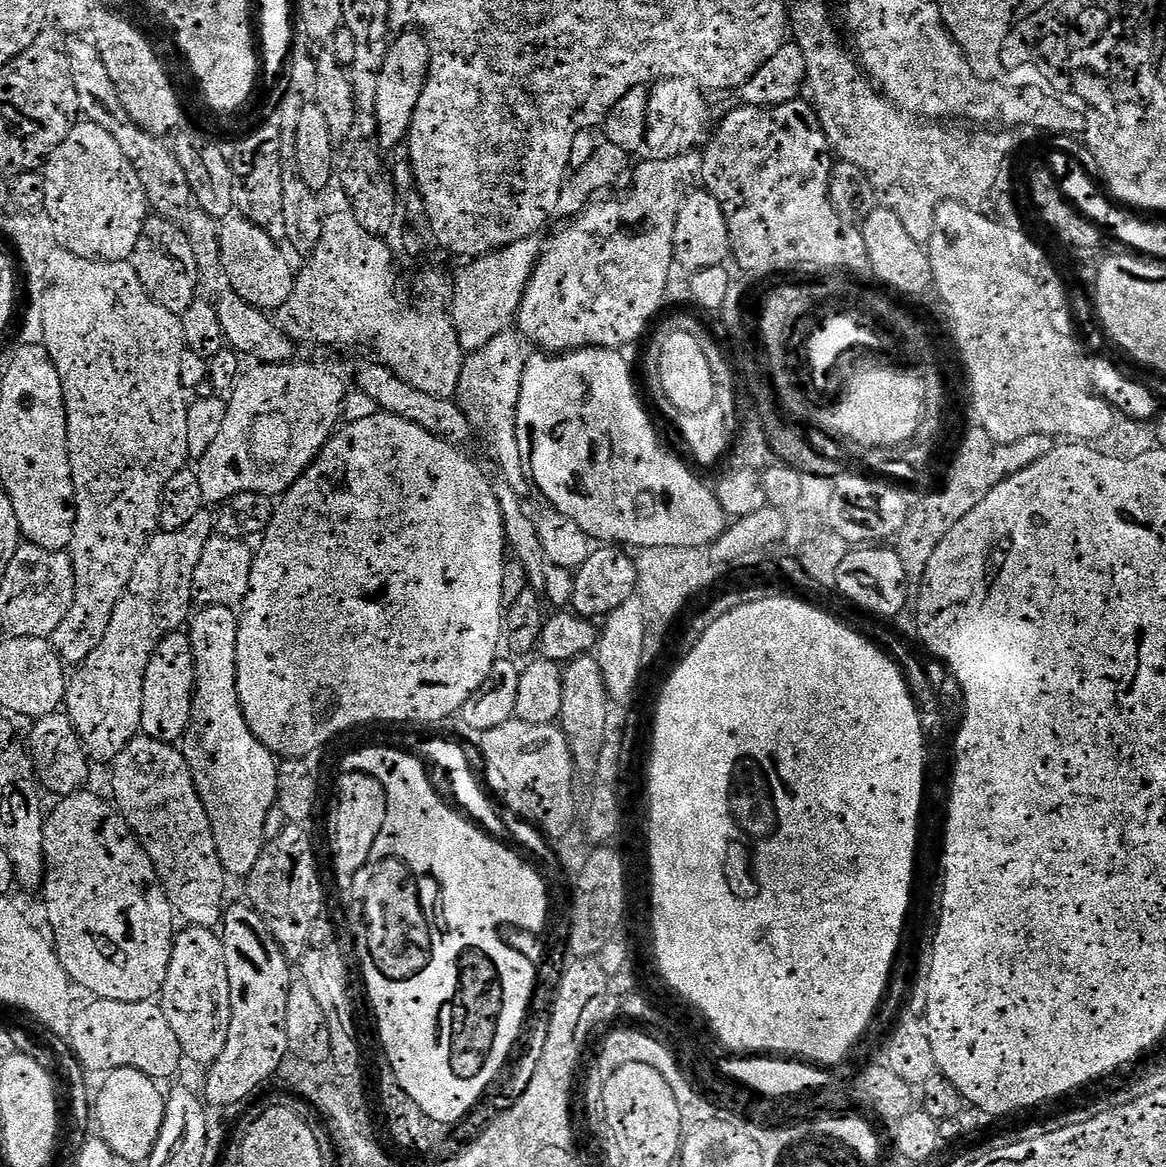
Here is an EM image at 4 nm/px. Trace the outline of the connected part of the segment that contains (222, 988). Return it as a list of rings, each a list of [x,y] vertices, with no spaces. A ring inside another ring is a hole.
[[[195,926],[185,929],[172,941],[170,966],[166,982],[160,987],[158,1003],[181,1043],[183,1055],[196,1064],[212,1066],[224,1054],[230,1034],[232,1011],[226,950],[223,939],[213,929]]]

